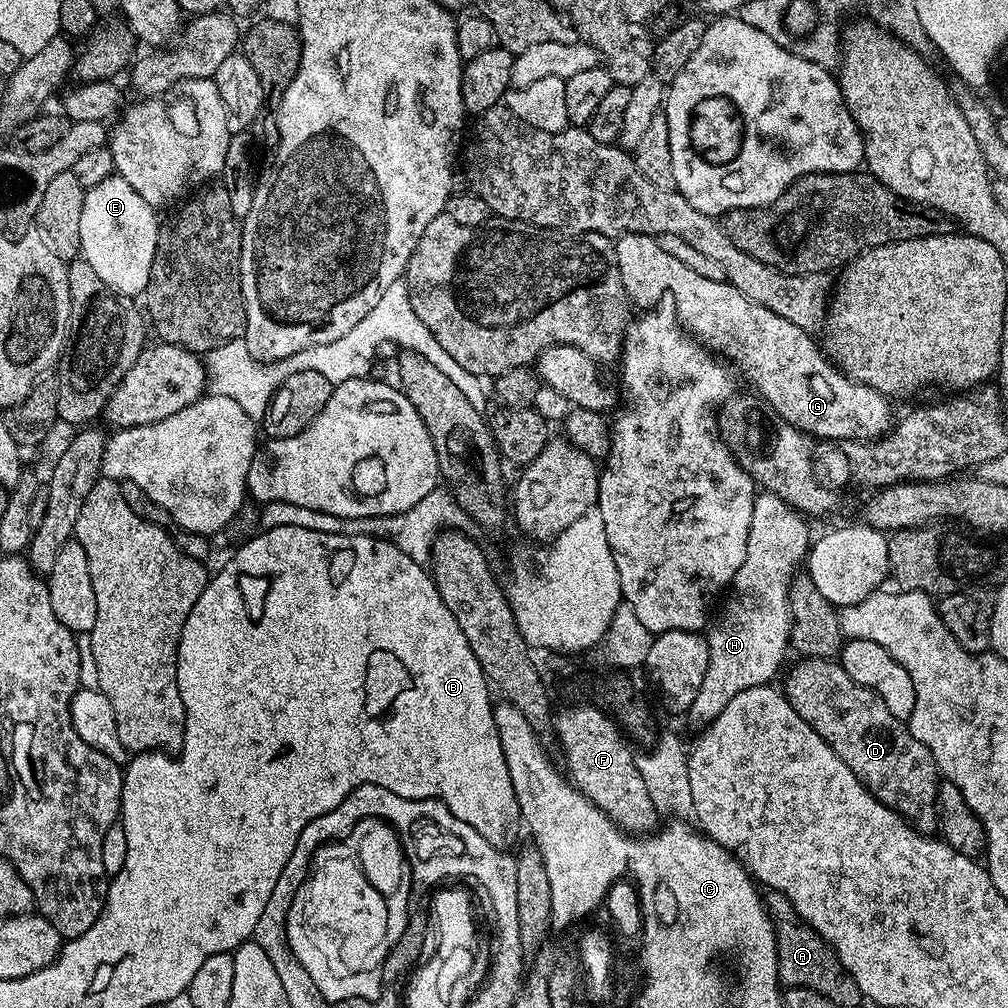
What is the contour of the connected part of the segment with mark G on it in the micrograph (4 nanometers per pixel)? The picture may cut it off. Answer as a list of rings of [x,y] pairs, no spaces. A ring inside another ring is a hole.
[[[626,234],[615,241],[615,246],[618,274],[624,291],[628,293],[629,301],[635,307],[637,304],[640,310],[652,310],[659,305],[656,303],[669,292],[673,302],[676,303],[674,315],[684,325],[685,332],[695,336],[713,353],[727,358],[737,369],[740,367],[748,375],[749,382],[757,388],[753,389],[760,399],[767,402],[782,418],[786,418],[790,426],[794,426],[800,432],[808,433],[809,437],[821,436],[824,440],[835,440],[835,442],[873,441],[884,436],[893,427],[894,417],[892,418],[892,408],[888,405],[891,404],[889,397],[844,375],[828,359],[821,345],[817,341],[816,344],[812,341],[815,339],[810,333],[794,326],[794,322],[786,322],[782,314],[774,314],[774,310],[766,310],[766,306],[746,298],[742,290],[738,290],[725,279],[702,278],[702,274],[690,270],[690,266],[678,262],[674,254],[666,254],[657,237]]]

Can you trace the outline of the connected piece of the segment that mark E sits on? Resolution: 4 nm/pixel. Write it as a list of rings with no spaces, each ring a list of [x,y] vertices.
[[[117,174],[102,178],[98,186],[87,189],[82,202],[82,218],[78,225],[80,256],[116,292],[133,298],[139,297],[150,282],[150,266],[158,242],[161,221],[156,220],[157,209],[147,204]]]

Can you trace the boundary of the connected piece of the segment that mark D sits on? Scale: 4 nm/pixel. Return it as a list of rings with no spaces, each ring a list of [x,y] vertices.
[[[800,658],[797,661],[788,673],[783,673],[782,691],[790,706],[794,706],[798,718],[805,720],[832,747],[834,754],[850,766],[852,773],[864,783],[870,794],[874,794],[874,798],[881,800],[887,808],[895,808],[913,828],[925,834],[935,833],[938,828],[940,784],[936,763],[927,746],[914,738],[905,721],[890,714],[890,709],[878,693],[855,684],[835,659]]]

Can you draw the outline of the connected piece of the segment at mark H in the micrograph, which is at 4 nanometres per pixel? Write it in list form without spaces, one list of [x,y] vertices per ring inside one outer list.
[[[761,491],[757,495],[754,514],[750,518],[750,538],[746,538],[746,558],[742,558],[742,566],[738,566],[738,574],[730,585],[732,597],[729,598],[724,613],[717,618],[716,625],[714,620],[706,632],[709,642],[709,666],[690,709],[690,717],[692,716],[693,722],[700,724],[699,726],[706,726],[714,718],[718,718],[718,714],[726,710],[726,702],[742,694],[742,690],[750,690],[763,684],[771,685],[775,681],[772,679],[775,678],[776,671],[777,676],[781,671],[780,663],[783,662],[784,655],[790,652],[792,639],[792,615],[788,601],[790,586],[799,569],[796,567],[805,563],[810,547],[807,523],[809,524],[809,521],[801,513],[775,492]]]

